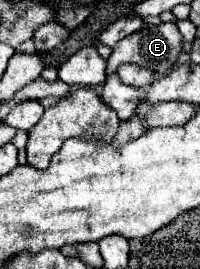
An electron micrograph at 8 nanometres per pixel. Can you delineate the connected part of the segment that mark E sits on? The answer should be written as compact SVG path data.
M173 22L167 24L157 24L157 26L147 26L145 30L133 32L129 36L125 36L115 48L113 54L109 56L109 64L107 64L107 74L111 76L113 72L117 72L117 68L121 64L137 64L143 68L149 68L157 74L165 74L171 70L171 66L175 64L175 60L179 58L181 50L183 50L183 36L177 30L177 26Z

